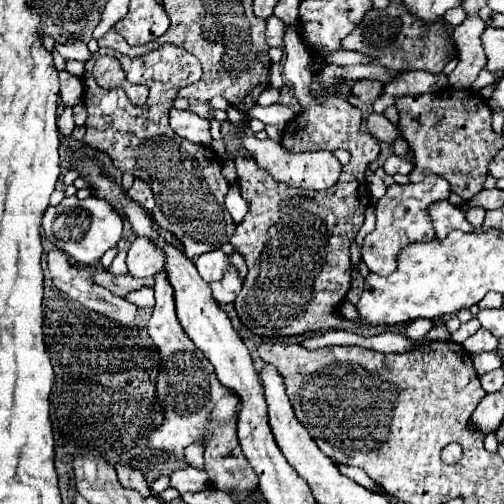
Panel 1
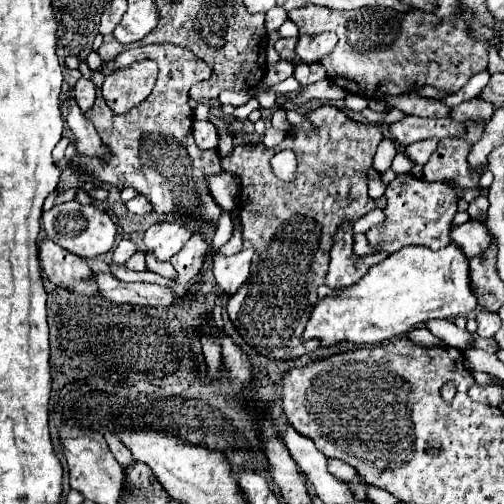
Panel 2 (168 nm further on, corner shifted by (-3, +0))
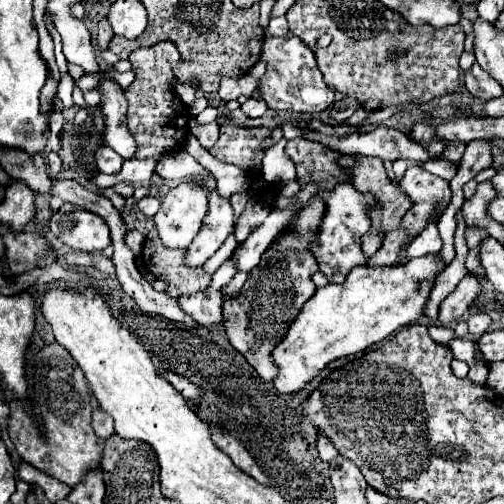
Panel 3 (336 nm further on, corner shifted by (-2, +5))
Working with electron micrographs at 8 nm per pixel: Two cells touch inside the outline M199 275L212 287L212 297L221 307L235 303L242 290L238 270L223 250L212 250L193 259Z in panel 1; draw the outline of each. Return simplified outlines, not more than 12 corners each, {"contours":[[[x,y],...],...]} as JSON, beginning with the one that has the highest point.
{"contours":[[[212,250],[193,259],[205,282],[222,280],[232,267],[229,255]],[[230,268],[212,282],[212,297],[221,307],[235,303],[242,290],[238,270]]]}

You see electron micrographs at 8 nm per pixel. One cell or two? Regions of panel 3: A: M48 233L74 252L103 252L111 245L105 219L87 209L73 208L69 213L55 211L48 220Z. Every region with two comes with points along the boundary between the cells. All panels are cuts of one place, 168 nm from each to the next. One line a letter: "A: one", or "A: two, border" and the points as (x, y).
A: one

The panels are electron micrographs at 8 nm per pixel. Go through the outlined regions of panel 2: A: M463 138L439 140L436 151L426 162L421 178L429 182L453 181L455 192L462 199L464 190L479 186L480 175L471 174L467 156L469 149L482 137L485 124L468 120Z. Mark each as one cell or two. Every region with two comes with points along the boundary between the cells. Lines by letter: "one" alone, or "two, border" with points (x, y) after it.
A: one

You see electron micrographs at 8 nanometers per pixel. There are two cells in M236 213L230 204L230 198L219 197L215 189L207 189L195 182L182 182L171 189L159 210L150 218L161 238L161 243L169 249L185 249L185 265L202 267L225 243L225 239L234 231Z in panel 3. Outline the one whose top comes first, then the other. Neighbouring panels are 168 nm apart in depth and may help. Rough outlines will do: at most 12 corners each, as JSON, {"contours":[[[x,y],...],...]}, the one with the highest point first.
{"contours":[[[171,189],[150,218],[169,249],[185,249],[201,228],[210,191]],[[211,189],[185,265],[202,267],[234,231],[230,198]]]}

